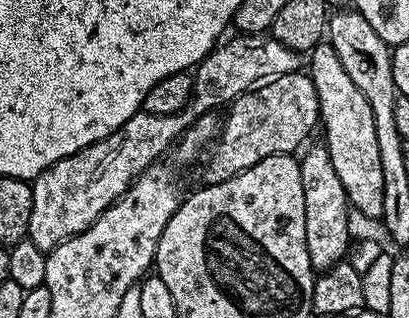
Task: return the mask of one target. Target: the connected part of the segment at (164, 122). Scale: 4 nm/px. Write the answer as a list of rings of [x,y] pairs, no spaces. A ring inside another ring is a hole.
[[[236,34],[233,37],[233,40],[225,39],[217,43],[216,47],[209,52],[208,57],[196,65],[192,81],[194,95],[182,110],[161,116],[141,110],[135,116],[131,116],[118,130],[114,130],[114,134],[54,162],[51,168],[46,169],[43,174],[31,181],[32,205],[30,206],[30,226],[27,239],[32,240],[34,246],[38,246],[38,250],[42,250],[45,254],[53,252],[62,242],[82,234],[82,230],[89,228],[149,166],[157,163],[163,157],[160,155],[168,147],[169,151],[179,141],[184,132],[196,123],[199,116],[209,115],[216,110],[212,108],[221,107],[220,109],[223,109],[233,100],[237,100],[244,92],[263,84],[266,80],[273,80],[282,74],[301,71],[301,53],[282,46],[282,42],[275,40],[271,34]]]

